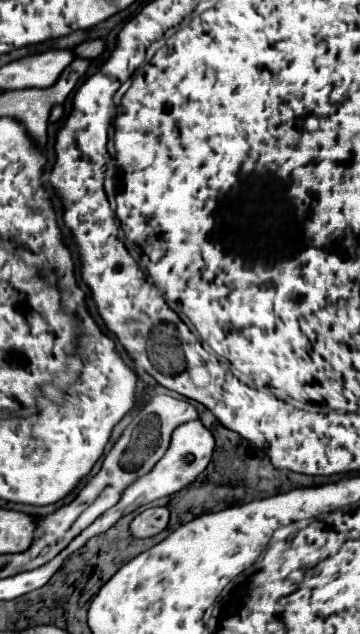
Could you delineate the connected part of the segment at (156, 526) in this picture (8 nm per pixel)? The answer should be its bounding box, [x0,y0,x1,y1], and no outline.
[131,508,169,538]

